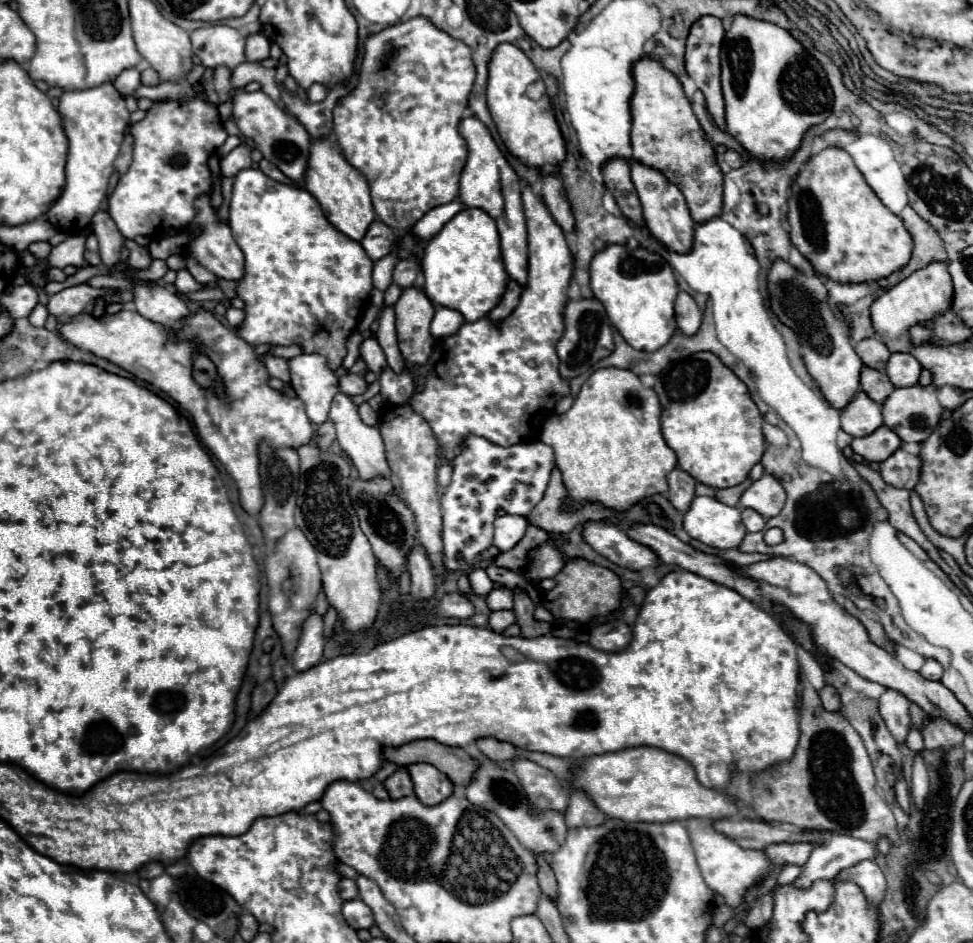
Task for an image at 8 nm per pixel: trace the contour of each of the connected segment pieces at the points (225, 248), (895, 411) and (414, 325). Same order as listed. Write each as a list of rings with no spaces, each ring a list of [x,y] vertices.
[[[209,195],[199,197],[197,203],[195,203],[195,207],[197,207],[197,217],[195,217],[195,221],[189,225],[189,231],[195,229],[195,227],[201,227],[201,235],[199,235],[199,237],[191,237],[189,253],[191,253],[203,267],[207,267],[211,273],[215,273],[215,275],[221,277],[221,279],[233,279],[233,281],[243,279],[243,275],[245,275],[243,251],[241,251],[239,245],[235,243],[229,225],[225,225],[225,223],[221,223],[221,221],[217,219],[217,213],[213,211],[213,207],[211,207],[211,203],[209,203]]]
[[[915,385],[915,387],[897,387],[883,403],[883,415],[885,415],[885,425],[893,429],[901,441],[917,441],[923,443],[937,427],[941,421],[943,407],[937,401],[937,387],[935,385]]]
[[[405,287],[395,303],[397,337],[403,359],[409,365],[423,365],[431,357],[435,339],[429,333],[429,323],[435,315],[435,305],[427,299],[421,287]]]

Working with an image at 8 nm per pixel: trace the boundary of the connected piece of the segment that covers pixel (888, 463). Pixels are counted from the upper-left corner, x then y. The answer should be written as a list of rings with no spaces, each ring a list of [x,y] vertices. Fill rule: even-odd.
[[[901,447],[881,463],[881,475],[885,483],[901,489],[913,489],[919,481],[921,473],[921,459],[919,455],[911,455]]]

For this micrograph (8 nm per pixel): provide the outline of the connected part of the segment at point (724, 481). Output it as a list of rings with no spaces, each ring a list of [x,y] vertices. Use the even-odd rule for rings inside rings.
[[[701,351],[667,367],[659,375],[655,391],[659,393],[659,401],[663,407],[661,415],[663,437],[667,445],[677,453],[677,465],[691,477],[695,477],[699,483],[711,487],[725,489],[743,483],[751,467],[761,461],[761,455],[765,451],[765,439],[761,431],[763,415],[753,403],[747,385],[729,367],[725,367],[715,353]]]

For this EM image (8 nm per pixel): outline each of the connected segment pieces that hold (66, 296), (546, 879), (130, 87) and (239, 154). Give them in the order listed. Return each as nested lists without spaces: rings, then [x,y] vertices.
[[[81,283],[81,285],[73,285],[73,287],[67,287],[55,295],[51,295],[49,303],[47,303],[47,309],[49,313],[53,315],[69,315],[69,317],[75,317],[79,313],[83,313],[87,309],[89,303],[93,303],[99,295],[103,295],[101,289],[95,289],[87,283]]]
[[[537,857],[537,863],[539,863],[539,887],[541,887],[541,893],[547,895],[547,899],[555,901],[555,895],[557,895],[557,881],[555,881],[555,875],[551,871],[551,867],[543,861],[543,857]]]
[[[127,69],[127,71],[123,71],[115,81],[113,81],[113,85],[117,87],[117,91],[119,93],[123,93],[123,95],[133,95],[133,91],[141,85],[141,73],[139,73],[139,69]]]
[[[239,145],[221,161],[221,171],[225,177],[233,177],[241,169],[249,169],[249,167],[251,167],[251,153],[247,145]]]

